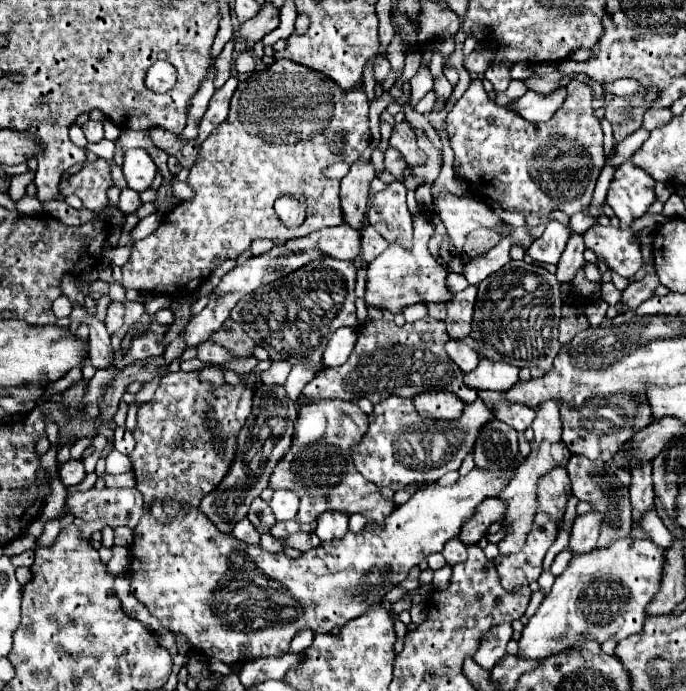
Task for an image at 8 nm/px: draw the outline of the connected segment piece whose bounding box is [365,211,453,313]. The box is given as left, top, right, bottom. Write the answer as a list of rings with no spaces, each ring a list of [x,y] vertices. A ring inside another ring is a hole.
[[[427,213],[413,215],[413,241],[411,249],[403,249],[399,243],[389,243],[389,247],[367,267],[367,305],[377,309],[389,309],[391,313],[399,313],[407,305],[415,303],[431,303],[431,301],[449,301],[453,293],[445,287],[447,269],[439,265],[427,249],[429,239],[435,235],[435,225]]]

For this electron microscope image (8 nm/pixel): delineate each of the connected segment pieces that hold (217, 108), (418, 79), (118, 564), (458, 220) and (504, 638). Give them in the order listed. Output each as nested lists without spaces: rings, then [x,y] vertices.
[[[231,75],[227,79],[227,83],[213,95],[211,103],[209,103],[209,109],[205,111],[203,119],[201,119],[201,125],[199,125],[199,135],[197,135],[197,141],[205,141],[209,137],[209,133],[227,119],[227,113],[229,113],[229,101],[231,101],[231,95],[237,87],[239,79],[235,75]]]
[[[421,61],[421,65],[415,74],[415,77],[409,81],[411,86],[410,106],[415,108],[417,103],[433,89],[434,78],[432,77],[429,65]]]
[[[117,545],[112,547],[112,552],[113,556],[106,564],[106,569],[109,574],[116,577],[128,571],[131,562],[131,556],[128,548]]]
[[[443,191],[433,197],[433,209],[443,221],[449,237],[457,250],[462,250],[467,235],[479,227],[497,227],[499,217],[477,197],[465,195],[457,197],[453,193]]]
[[[509,623],[491,627],[491,631],[487,633],[487,637],[483,637],[483,641],[481,641],[481,645],[473,657],[475,663],[481,665],[483,669],[491,671],[507,655],[505,647],[507,647],[511,635],[513,635],[513,629]]]

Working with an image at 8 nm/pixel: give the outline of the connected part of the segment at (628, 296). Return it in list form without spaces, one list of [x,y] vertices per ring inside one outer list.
[[[647,273],[641,281],[633,281],[621,295],[621,301],[625,307],[635,309],[643,301],[651,299],[655,295],[655,289],[659,287],[659,277],[655,273]]]

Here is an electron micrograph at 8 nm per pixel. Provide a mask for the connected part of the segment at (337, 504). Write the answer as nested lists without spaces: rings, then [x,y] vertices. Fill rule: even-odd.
[[[323,399],[323,401],[305,403],[299,407],[291,449],[271,473],[269,487],[273,491],[277,489],[295,491],[301,499],[301,507],[291,521],[285,521],[285,523],[277,521],[269,529],[273,537],[287,539],[297,531],[313,533],[319,521],[319,515],[327,511],[347,513],[347,517],[361,513],[369,523],[375,523],[375,525],[383,525],[383,521],[395,511],[395,503],[379,497],[379,487],[367,481],[355,469],[353,457],[351,457],[351,449],[367,433],[367,425],[369,425],[367,415],[353,401]]]

